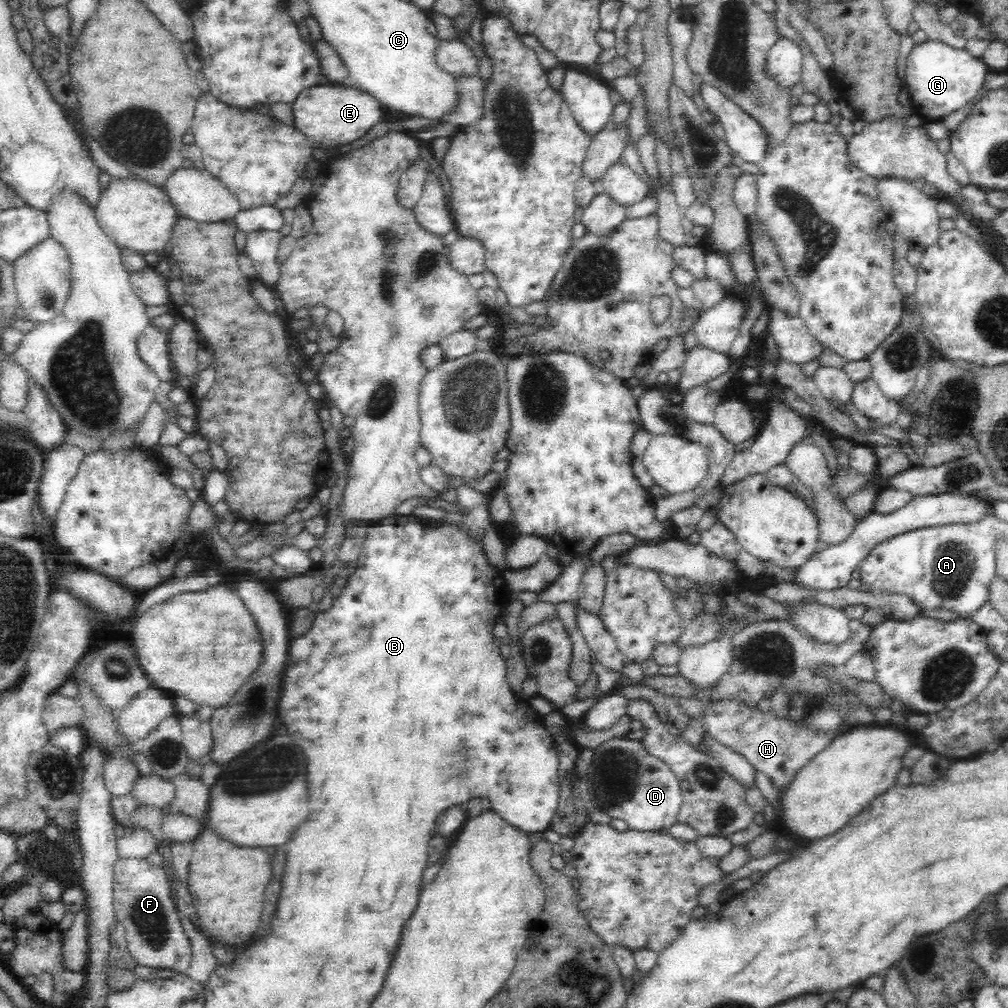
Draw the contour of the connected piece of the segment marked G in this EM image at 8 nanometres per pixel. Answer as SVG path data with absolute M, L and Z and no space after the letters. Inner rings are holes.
M927 40L917 44L910 56L905 70L904 86L910 93L912 109L925 121L940 120L956 109L972 102L989 72L982 60L972 57L965 49L949 46L944 42Z

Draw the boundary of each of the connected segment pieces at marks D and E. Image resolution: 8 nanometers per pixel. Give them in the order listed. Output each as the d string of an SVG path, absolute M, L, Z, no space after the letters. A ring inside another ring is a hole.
M623 736L602 742L593 748L593 759L588 766L588 771L589 784L592 784L594 796L596 796L594 804L598 804L598 808L602 808L602 812L606 812L611 818L625 820L628 829L659 831L662 828L670 828L677 821L677 814L683 799L678 777L664 761L646 751L642 741Z
M325 82L302 91L292 103L294 115L294 127L296 127L308 139L311 148L327 148L334 151L335 148L348 144L353 140L364 136L368 130L380 122L382 118L381 103L372 95L354 88L353 84L336 84Z

